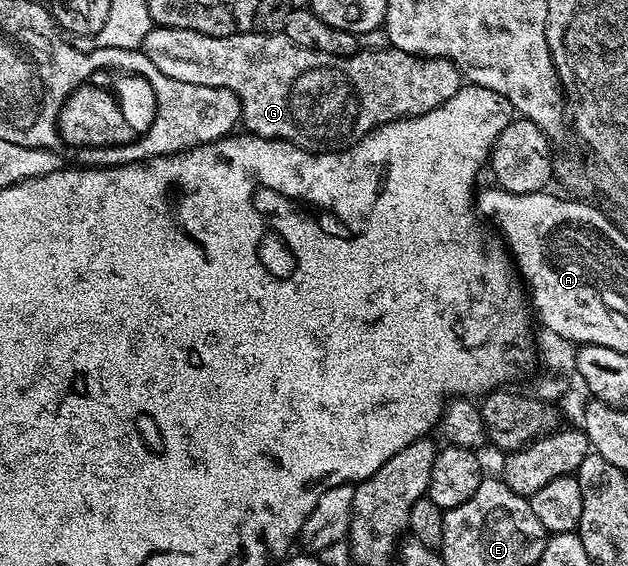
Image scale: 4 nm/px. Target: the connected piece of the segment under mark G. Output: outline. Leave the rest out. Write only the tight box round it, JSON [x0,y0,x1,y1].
[144,26,463,152]

